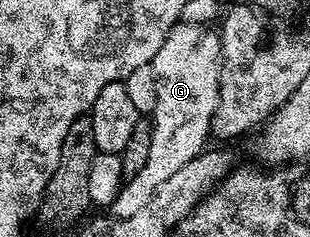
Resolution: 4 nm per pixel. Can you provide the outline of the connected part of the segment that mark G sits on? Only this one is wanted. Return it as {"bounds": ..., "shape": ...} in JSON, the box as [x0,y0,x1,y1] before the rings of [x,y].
{"bounds":[110,23,220,219],"shape":[[[175,23],[166,33],[166,41],[162,41],[162,49],[154,53],[151,61],[154,77],[158,85],[158,101],[154,105],[150,116],[152,122],[152,136],[150,137],[150,154],[146,156],[146,165],[138,169],[138,173],[131,176],[123,184],[117,199],[110,206],[115,218],[129,219],[134,213],[140,212],[150,202],[150,197],[158,193],[158,188],[182,165],[194,161],[201,151],[205,150],[207,139],[212,135],[212,118],[218,109],[218,85],[220,84],[220,37],[211,26],[203,23]]]}

